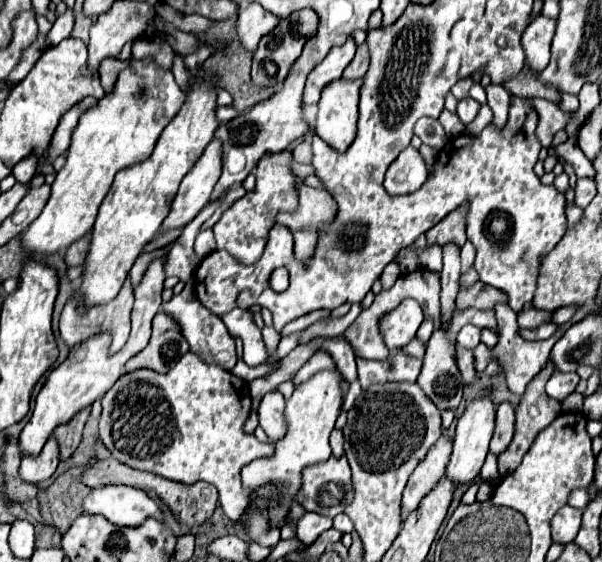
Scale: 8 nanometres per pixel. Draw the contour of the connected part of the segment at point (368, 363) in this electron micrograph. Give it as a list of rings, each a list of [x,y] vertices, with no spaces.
[[[402,351],[388,357],[386,361],[356,357],[356,363],[358,363],[358,381],[362,389],[368,389],[372,383],[386,383],[386,381],[416,383],[416,377],[422,367],[420,359],[404,357]]]

